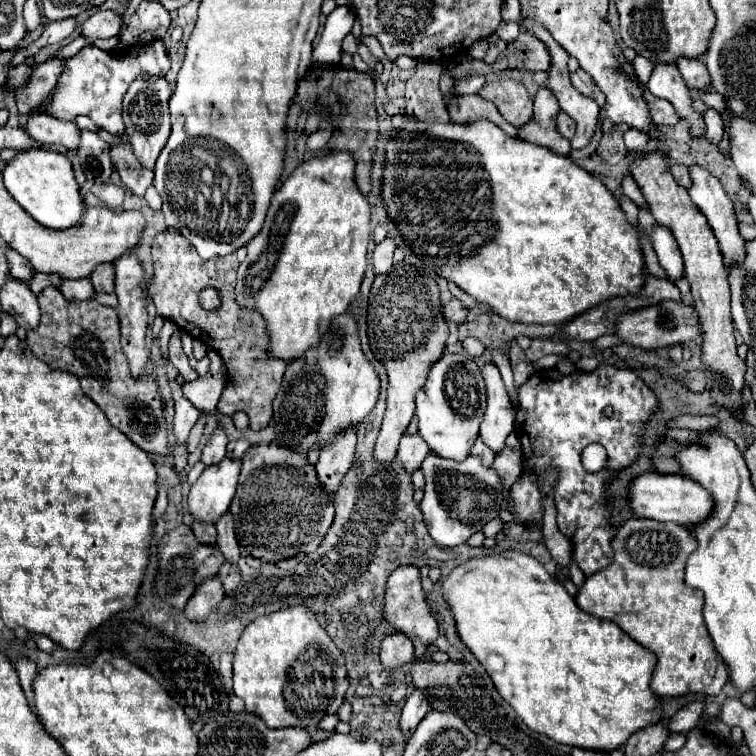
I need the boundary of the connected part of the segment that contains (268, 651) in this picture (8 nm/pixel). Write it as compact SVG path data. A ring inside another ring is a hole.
M295 606L273 612L269 616L261 616L253 620L235 650L233 660L233 692L245 702L245 710L249 714L259 716L269 728L309 728L315 726L321 718L335 714L343 704L343 696L347 690L347 670L343 664L341 652L335 648L333 640L315 620L315 614L309 608Z

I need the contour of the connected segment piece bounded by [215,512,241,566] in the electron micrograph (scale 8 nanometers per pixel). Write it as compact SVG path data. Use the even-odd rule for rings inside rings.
M227 512L227 516L223 516L223 520L219 520L219 524L215 524L217 528L217 540L219 540L219 550L223 552L225 560L233 566L237 566L241 554L239 554L239 544L235 538L235 528L233 528L233 518Z

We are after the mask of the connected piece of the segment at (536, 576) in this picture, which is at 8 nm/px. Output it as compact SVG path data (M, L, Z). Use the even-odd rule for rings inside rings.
M503 550L471 558L449 572L441 582L441 594L455 618L461 642L487 670L501 698L533 732L545 734L559 744L615 750L635 730L661 720L659 698L649 688L655 656L619 630L615 622L599 620L581 610L533 556Z

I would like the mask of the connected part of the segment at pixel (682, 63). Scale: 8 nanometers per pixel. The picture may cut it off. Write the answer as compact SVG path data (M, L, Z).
M681 58L677 62L677 68L685 80L685 84L689 88L699 88L699 90L707 90L709 88L709 72L703 64L703 60L695 60L695 58Z

